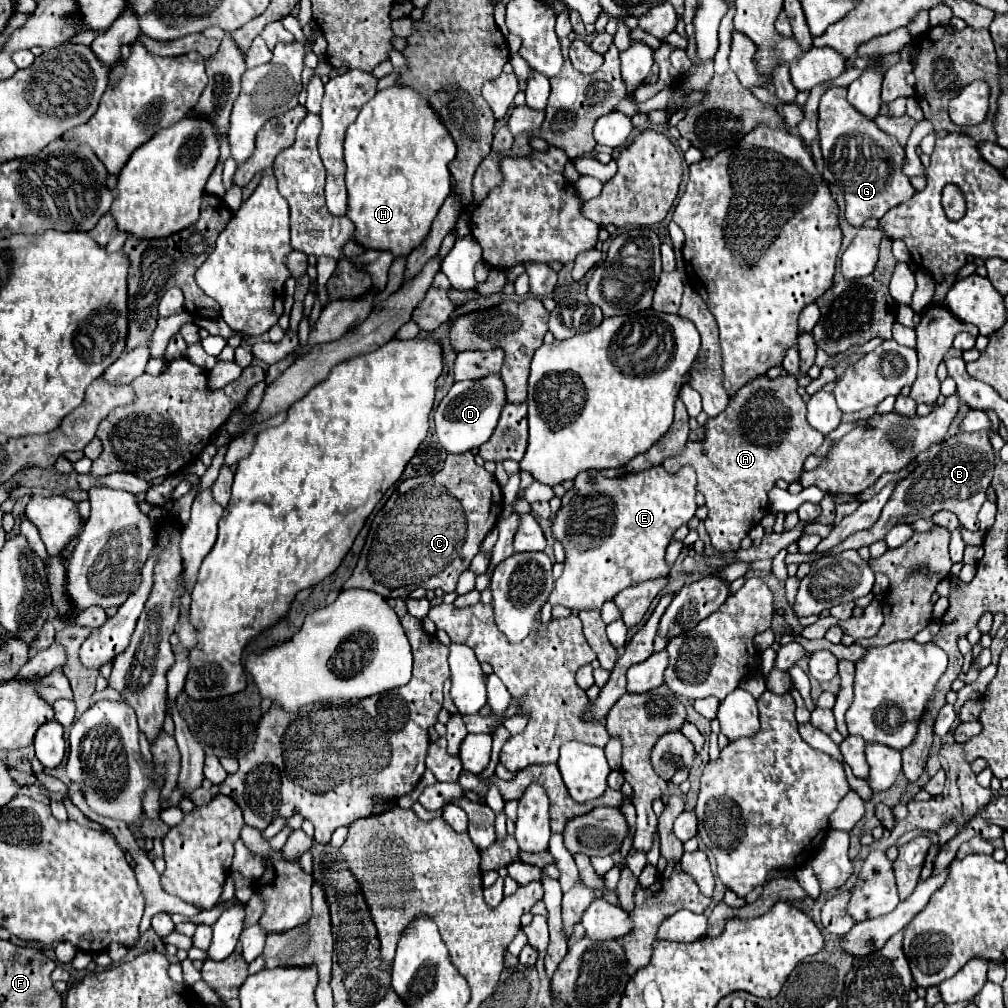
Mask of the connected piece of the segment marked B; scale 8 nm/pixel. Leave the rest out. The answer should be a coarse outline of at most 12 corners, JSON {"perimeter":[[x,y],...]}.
{"perimeter":[[989,430],[931,446],[897,484],[879,520],[825,554],[859,550],[895,524],[953,510],[971,532],[987,500]]}

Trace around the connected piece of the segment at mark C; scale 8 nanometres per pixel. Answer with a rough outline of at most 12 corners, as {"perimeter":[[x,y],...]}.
{"perimeter":[[471,452],[399,482],[343,588],[455,592],[503,494]]}

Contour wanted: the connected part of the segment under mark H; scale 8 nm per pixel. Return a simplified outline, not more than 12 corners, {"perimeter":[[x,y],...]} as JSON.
{"perimeter":[[409,86],[345,136],[347,218],[409,256],[451,192],[453,138]]}

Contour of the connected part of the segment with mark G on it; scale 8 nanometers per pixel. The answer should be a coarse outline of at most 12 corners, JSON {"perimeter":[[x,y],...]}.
{"perimeter":[[819,102],[825,166],[863,226],[915,194],[905,148],[847,102]]}

